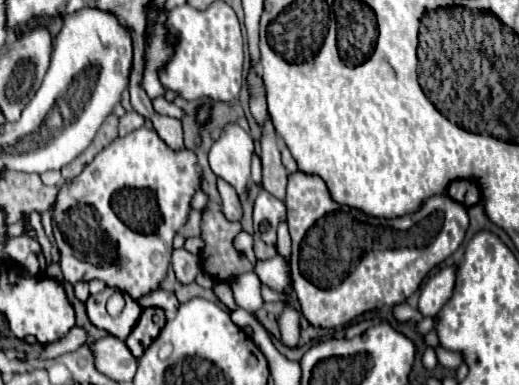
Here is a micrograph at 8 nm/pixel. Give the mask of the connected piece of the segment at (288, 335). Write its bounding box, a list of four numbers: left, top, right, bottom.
[279,306,299,348]

